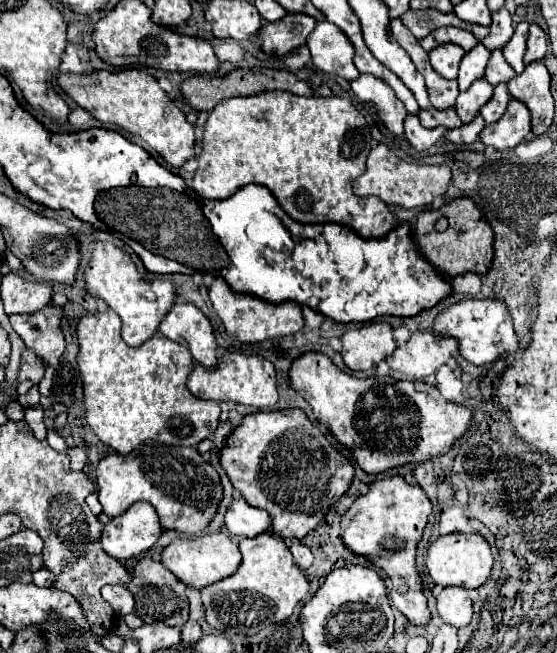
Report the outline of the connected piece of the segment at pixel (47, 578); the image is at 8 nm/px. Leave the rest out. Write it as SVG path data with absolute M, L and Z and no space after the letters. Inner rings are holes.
M40 568L38 572L34 572L34 574L32 574L32 582L34 582L36 586L52 586L52 582L54 582L54 576L50 574L50 570L46 570L46 568Z

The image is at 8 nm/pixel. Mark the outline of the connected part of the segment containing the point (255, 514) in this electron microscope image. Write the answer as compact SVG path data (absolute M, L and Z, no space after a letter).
M236 496L232 500L232 506L226 512L224 520L224 528L234 536L256 538L264 532L272 532L272 518L268 518L264 510L250 506L242 496Z

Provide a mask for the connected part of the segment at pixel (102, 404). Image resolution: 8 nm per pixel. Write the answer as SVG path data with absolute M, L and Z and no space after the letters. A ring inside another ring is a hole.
M110 308L84 316L76 328L86 420L94 434L122 456L146 440L198 446L214 434L220 420L218 402L194 398L186 388L186 380L196 366L192 354L160 334L132 348L122 342L120 328L122 322Z

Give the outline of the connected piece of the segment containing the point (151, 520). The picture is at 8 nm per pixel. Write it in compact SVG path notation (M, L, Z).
M136 502L126 514L112 518L102 530L102 548L116 560L148 552L160 538L162 526L152 504Z

